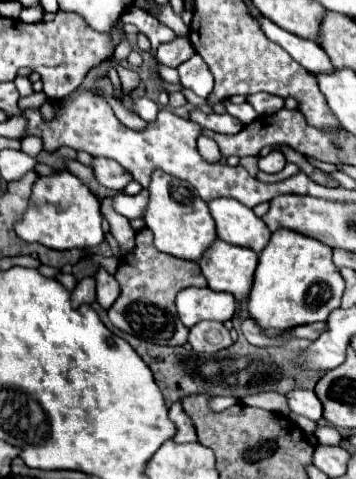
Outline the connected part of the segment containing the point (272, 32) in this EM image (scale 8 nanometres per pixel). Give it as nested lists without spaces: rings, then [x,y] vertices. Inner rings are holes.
[[[258,16],[256,18],[260,24],[260,30],[264,32],[264,36],[268,40],[272,40],[274,44],[282,46],[298,64],[302,64],[308,72],[332,72],[334,66],[330,66],[328,56],[318,48],[316,42],[312,40],[304,40],[296,34],[290,34],[286,30],[282,30],[280,26],[276,26],[272,20]]]

